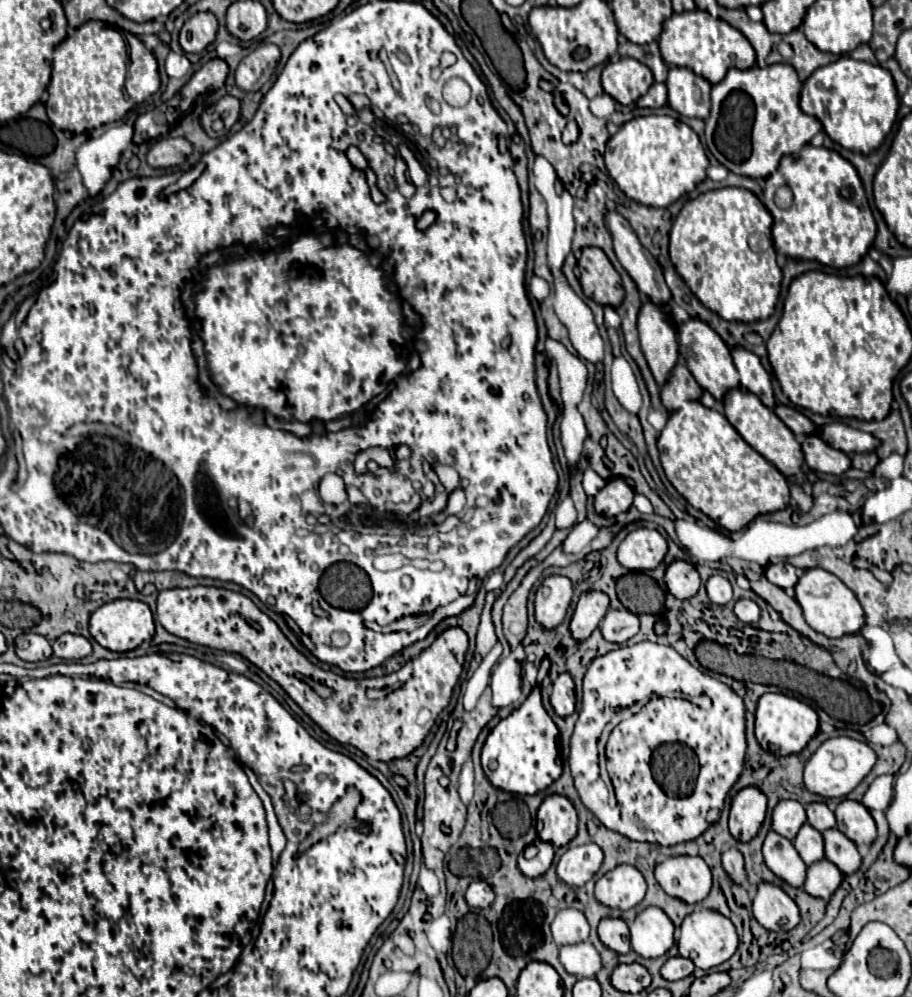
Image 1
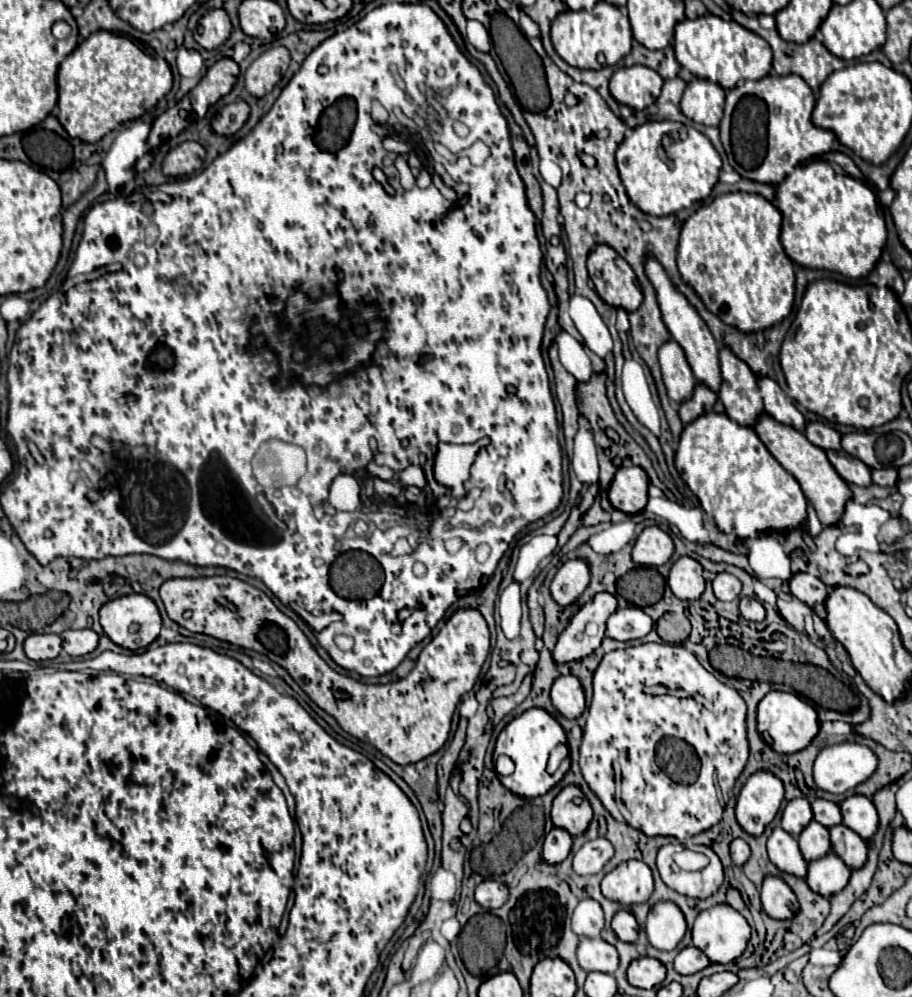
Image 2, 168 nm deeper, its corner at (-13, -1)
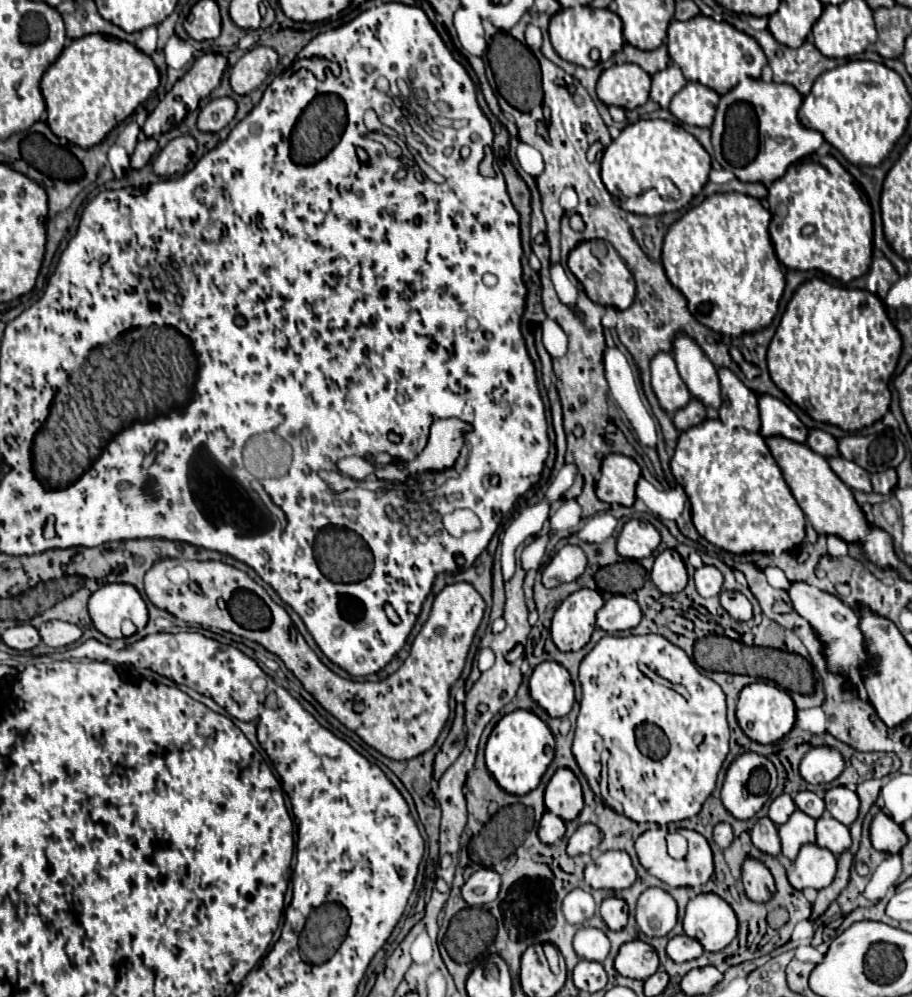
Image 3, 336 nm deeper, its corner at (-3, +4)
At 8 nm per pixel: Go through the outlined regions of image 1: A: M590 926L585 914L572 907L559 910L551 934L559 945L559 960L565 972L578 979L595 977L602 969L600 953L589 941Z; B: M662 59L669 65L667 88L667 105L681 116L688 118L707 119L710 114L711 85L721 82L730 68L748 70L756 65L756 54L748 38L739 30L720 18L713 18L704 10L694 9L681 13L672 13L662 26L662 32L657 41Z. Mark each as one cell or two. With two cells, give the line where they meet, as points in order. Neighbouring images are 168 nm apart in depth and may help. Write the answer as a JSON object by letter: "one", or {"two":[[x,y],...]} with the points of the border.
{"A":{"two":[[588,941],[578,941],[575,944],[564,944],[559,947]]},"B":{"two":[[669,65],[688,67],[703,77],[710,85]]}}

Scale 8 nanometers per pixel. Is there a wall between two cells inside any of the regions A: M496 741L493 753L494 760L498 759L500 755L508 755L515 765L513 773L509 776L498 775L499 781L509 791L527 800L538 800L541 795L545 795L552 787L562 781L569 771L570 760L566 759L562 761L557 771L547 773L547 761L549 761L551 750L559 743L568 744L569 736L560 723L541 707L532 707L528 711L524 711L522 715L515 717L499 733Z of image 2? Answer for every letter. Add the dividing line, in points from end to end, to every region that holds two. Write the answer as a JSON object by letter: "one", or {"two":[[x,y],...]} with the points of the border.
{"A":"one"}

